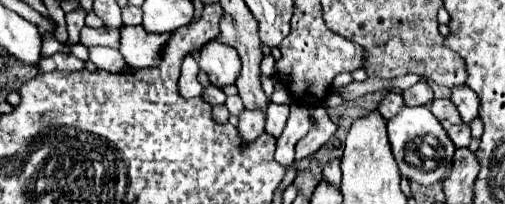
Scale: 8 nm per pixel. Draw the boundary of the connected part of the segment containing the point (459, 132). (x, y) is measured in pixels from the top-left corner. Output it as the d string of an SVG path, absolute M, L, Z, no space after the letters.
M442 122L442 126L444 126L444 130L448 132L448 136L452 138L452 142L454 142L458 148L470 144L472 136L470 136L470 126L468 126L468 124L454 126L454 124L450 124L450 122Z

